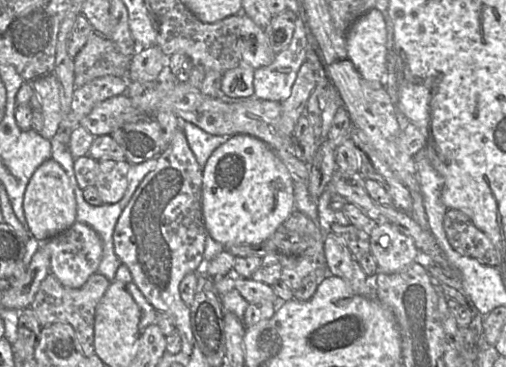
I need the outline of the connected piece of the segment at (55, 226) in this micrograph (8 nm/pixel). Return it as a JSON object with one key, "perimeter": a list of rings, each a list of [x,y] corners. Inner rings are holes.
{"perimeter":[[[53,158],[43,162],[30,178],[23,197],[28,232],[38,241],[46,241],[76,222],[76,200],[70,180]]]}

